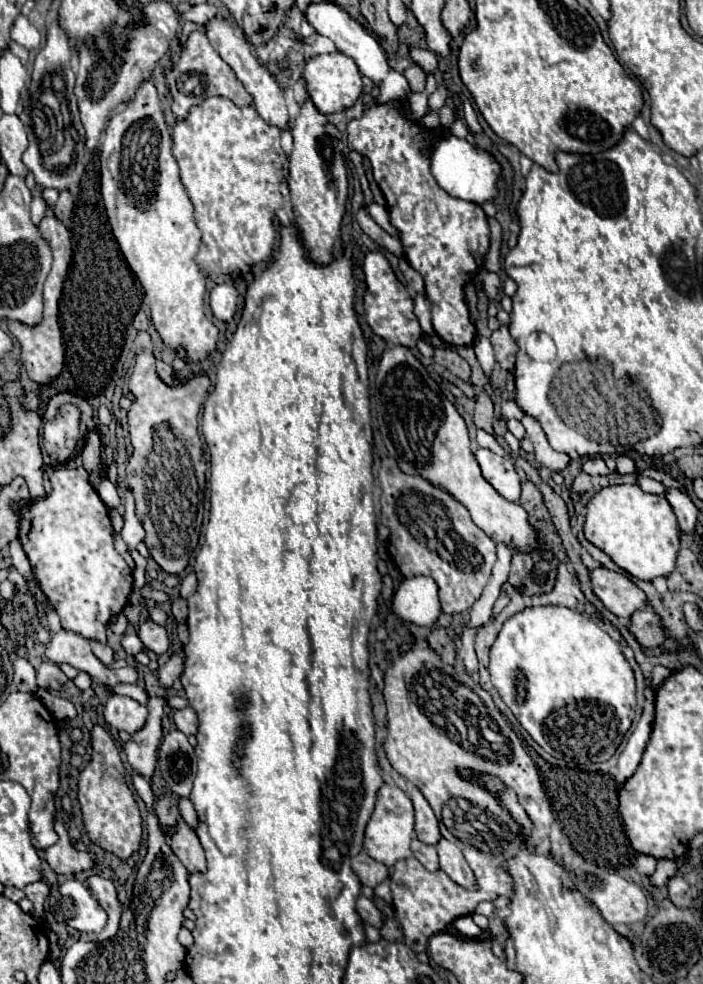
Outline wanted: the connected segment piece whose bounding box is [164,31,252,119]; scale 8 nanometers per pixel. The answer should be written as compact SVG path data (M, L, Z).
M192 31L188 35L182 51L178 53L176 65L168 65L164 69L164 79L172 93L170 107L178 119L184 119L192 105L200 105L206 97L212 97L212 95L226 97L232 103L236 103L238 107L252 105L252 95L244 89L244 85L240 85L240 81L236 81L236 73L232 73L232 69L228 69L228 65L224 65L224 59L212 49L204 31Z

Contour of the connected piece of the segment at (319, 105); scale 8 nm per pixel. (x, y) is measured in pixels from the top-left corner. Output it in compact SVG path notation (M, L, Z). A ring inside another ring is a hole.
M332 53L332 55L316 55L306 59L302 77L306 81L306 91L316 105L316 109L324 115L332 115L338 111L346 111L354 107L358 97L362 95L362 75L356 69L356 63L344 55L344 53Z

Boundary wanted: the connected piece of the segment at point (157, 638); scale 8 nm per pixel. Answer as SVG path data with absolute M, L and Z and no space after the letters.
M150 619L138 627L138 637L140 637L140 641L144 643L144 647L150 649L150 651L154 651L156 655L166 653L168 647L170 647L166 629L160 627L160 625L156 625L156 623L150 621Z

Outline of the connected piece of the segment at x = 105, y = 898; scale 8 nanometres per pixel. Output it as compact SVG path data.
M92 875L88 877L88 885L90 885L90 891L92 895L96 897L96 901L102 905L102 909L108 913L108 923L106 927L98 933L98 941L102 939L110 939L116 935L118 931L118 923L120 923L120 915L122 915L122 905L118 901L118 893L116 893L116 887L110 879L104 879L104 877L98 877L98 875Z

